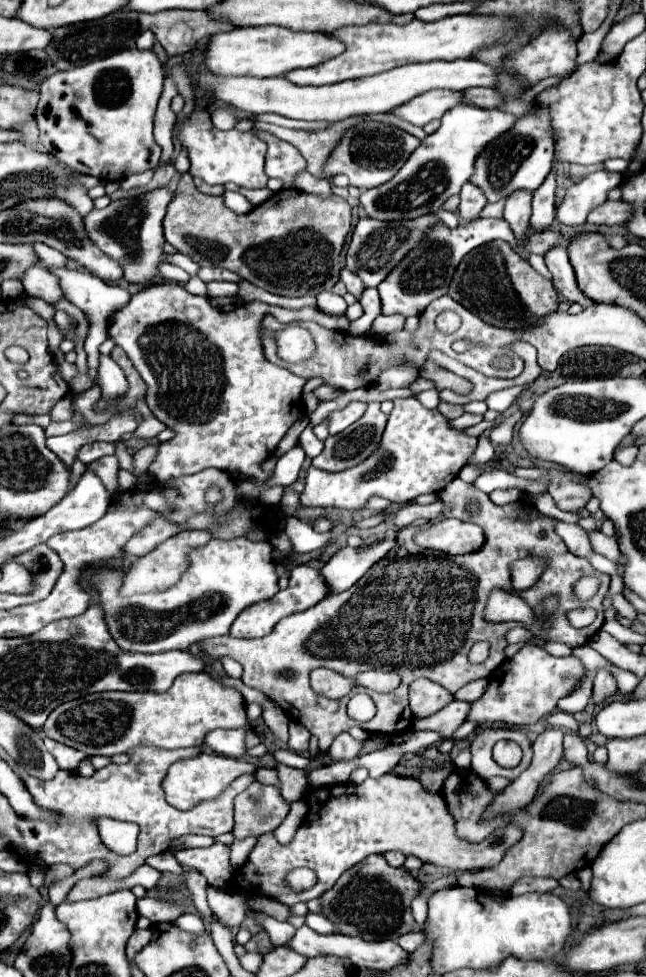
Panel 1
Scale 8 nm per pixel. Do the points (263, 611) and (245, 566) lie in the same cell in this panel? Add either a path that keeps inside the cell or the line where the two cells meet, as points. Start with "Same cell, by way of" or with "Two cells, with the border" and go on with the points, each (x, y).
Two cells, with the border (229, 635), (234, 620), (236, 620), (238, 614), (244, 608), (250, 607), (252, 604), (262, 600), (273, 598), (279, 590)

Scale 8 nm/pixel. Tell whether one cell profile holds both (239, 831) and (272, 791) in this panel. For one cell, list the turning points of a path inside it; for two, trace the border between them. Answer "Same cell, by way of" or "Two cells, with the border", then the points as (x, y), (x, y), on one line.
Same cell, by way of (261, 813)

